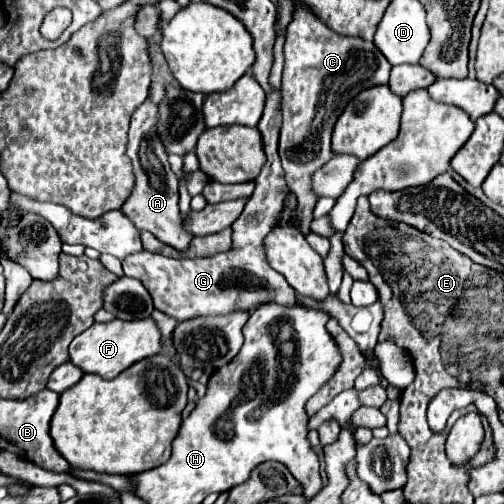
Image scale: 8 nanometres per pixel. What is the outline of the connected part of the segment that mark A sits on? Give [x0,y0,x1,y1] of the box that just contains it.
[122,95,194,251]

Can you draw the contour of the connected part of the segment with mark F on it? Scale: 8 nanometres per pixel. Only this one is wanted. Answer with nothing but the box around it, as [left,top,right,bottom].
[70,317,162,379]

